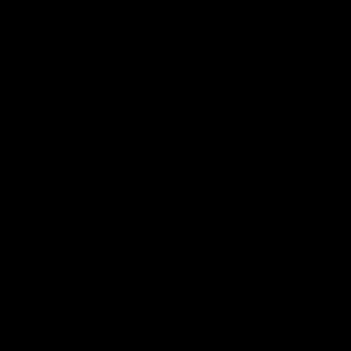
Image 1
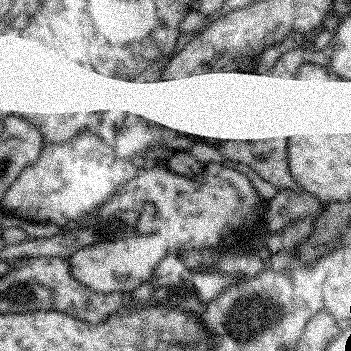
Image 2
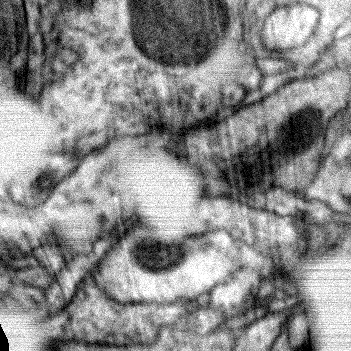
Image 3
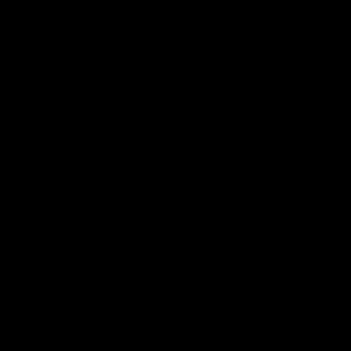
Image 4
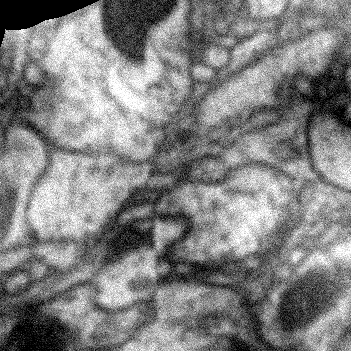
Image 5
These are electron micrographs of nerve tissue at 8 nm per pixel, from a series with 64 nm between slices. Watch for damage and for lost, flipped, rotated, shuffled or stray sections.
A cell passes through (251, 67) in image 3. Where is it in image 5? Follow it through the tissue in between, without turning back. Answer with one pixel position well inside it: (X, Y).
(216, 58)

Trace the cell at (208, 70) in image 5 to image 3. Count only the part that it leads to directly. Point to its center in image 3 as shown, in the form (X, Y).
(233, 94)

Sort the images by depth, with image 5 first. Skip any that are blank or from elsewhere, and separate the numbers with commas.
5, 2, 3

